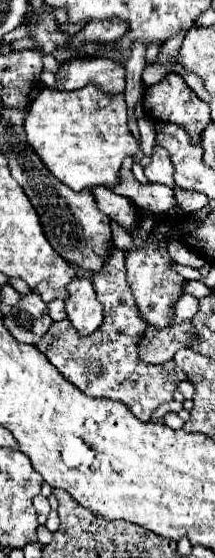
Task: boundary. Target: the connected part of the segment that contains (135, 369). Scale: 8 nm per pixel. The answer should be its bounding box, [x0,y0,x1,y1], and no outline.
[37,250,187,422]

